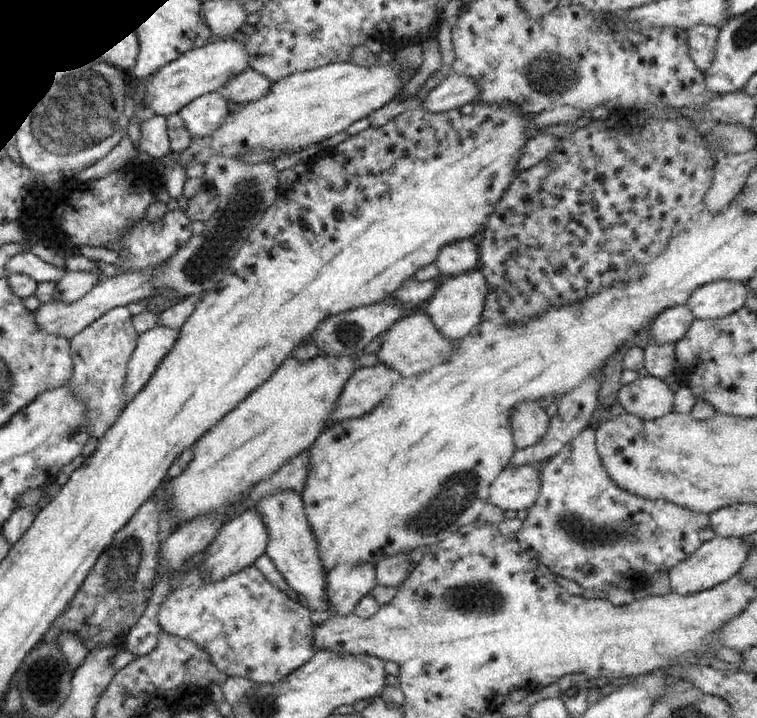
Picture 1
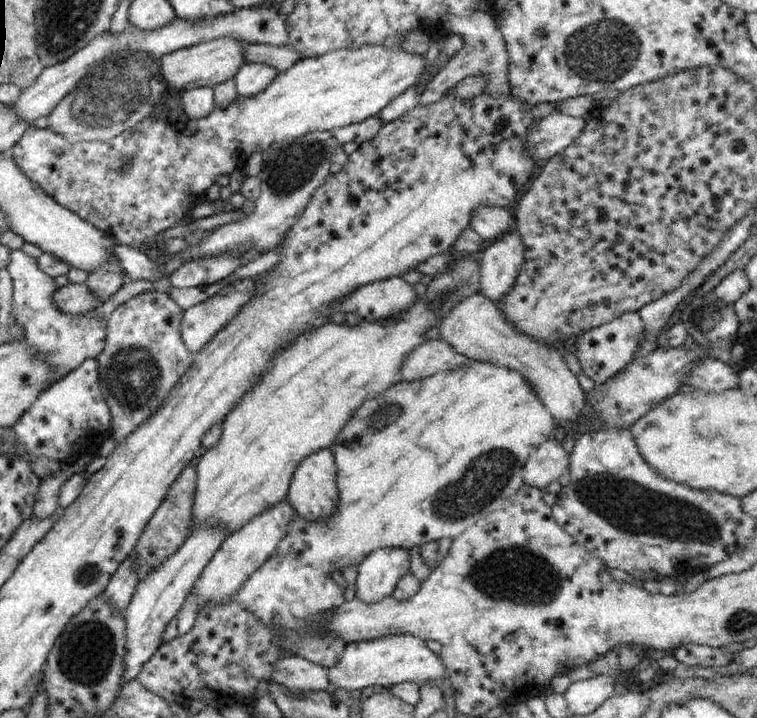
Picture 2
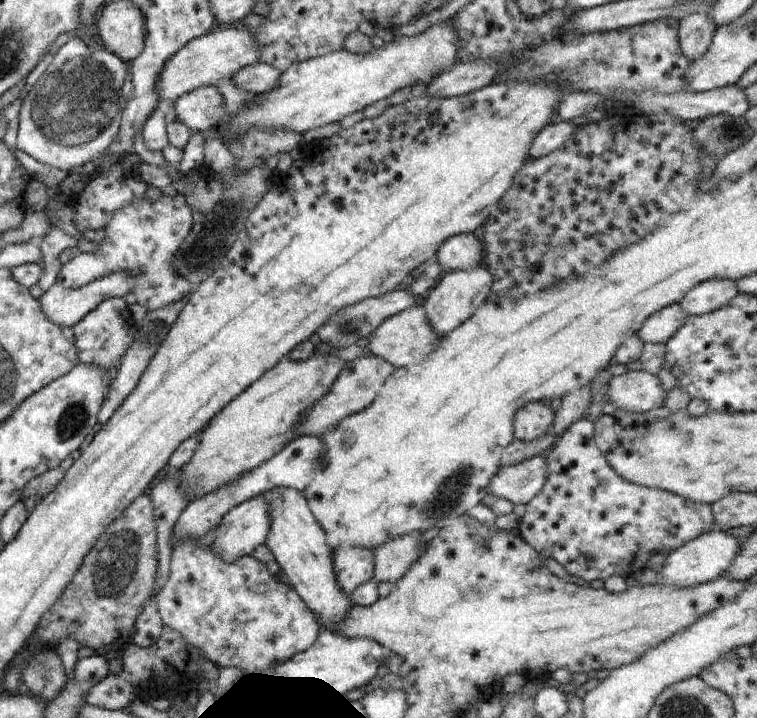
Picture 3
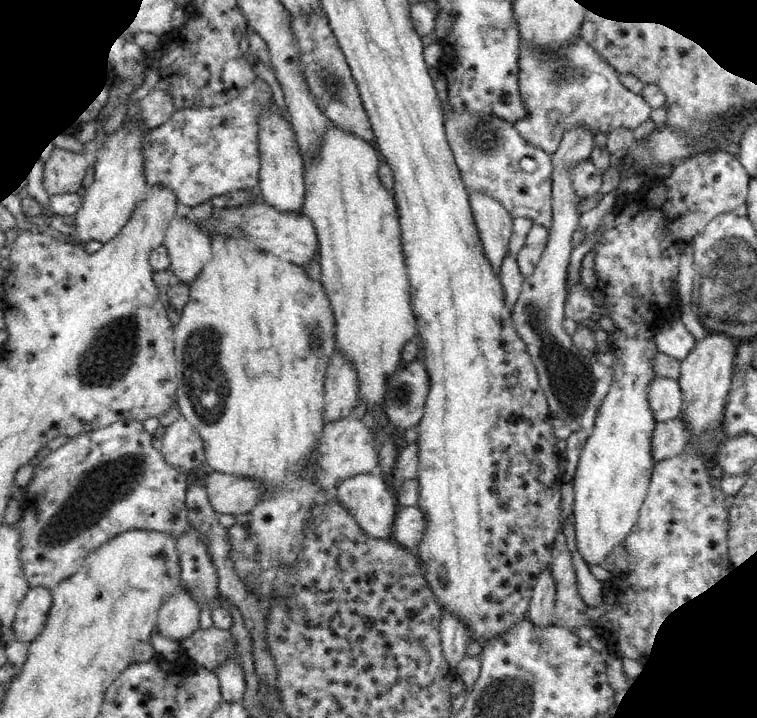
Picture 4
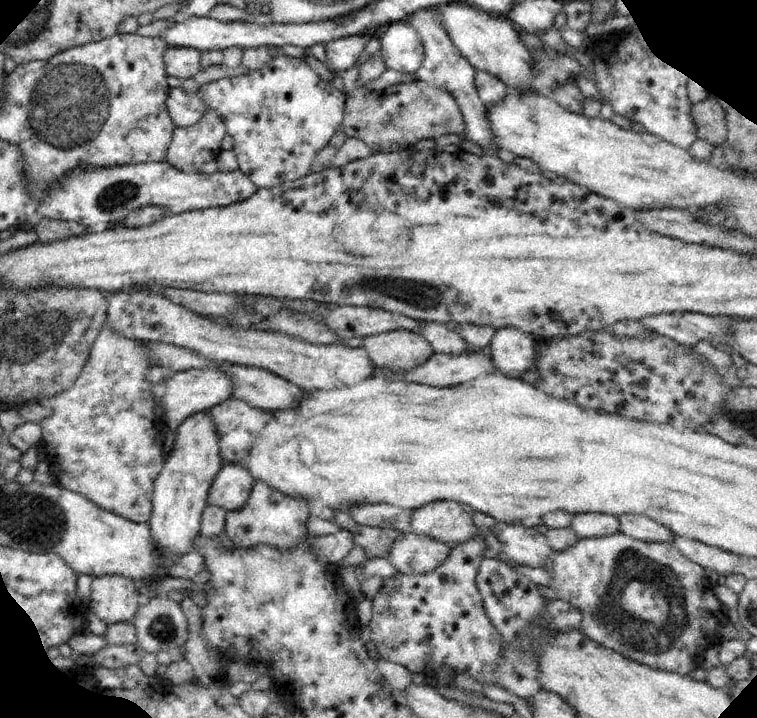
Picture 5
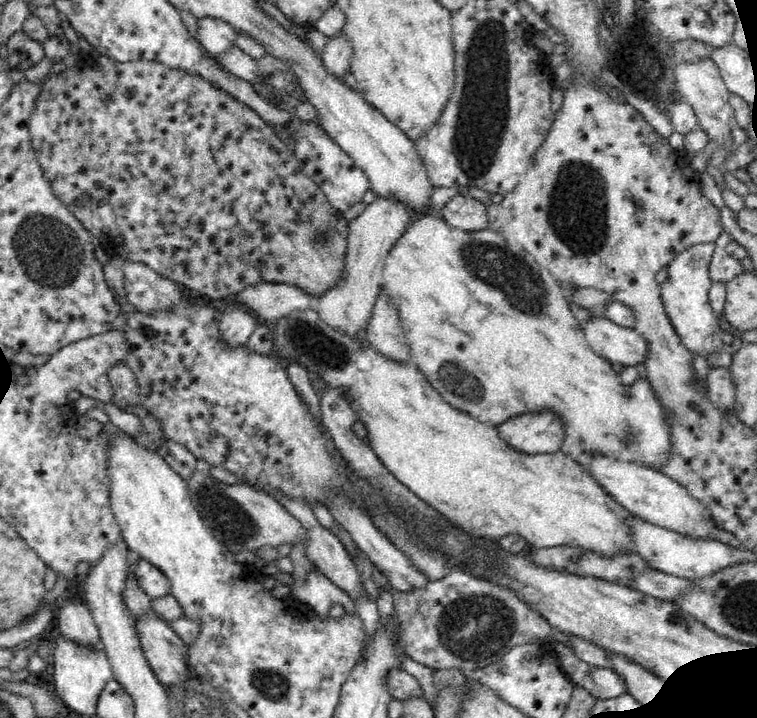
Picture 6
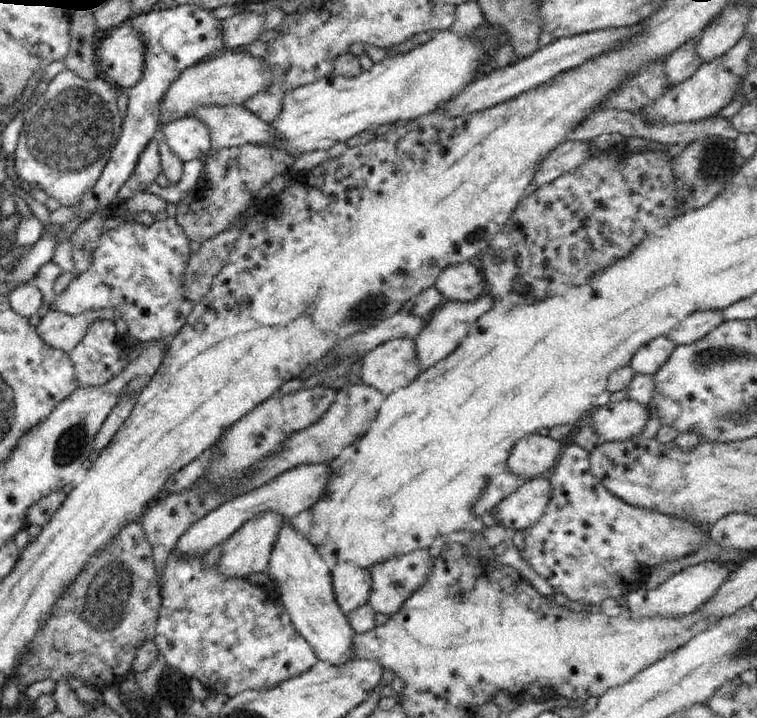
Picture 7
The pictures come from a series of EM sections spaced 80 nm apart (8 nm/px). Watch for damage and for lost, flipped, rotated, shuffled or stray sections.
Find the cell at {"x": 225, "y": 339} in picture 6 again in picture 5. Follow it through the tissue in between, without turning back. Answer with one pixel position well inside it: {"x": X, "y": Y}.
{"x": 514, "y": 352}

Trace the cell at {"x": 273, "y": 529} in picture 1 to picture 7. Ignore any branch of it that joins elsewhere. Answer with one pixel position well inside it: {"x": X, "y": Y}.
{"x": 301, "y": 577}

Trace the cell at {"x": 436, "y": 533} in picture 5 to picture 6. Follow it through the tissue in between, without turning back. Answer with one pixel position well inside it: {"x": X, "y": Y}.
{"x": 348, "y": 307}

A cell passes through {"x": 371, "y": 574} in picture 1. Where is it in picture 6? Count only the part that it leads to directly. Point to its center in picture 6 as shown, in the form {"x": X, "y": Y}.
{"x": 619, "y": 344}

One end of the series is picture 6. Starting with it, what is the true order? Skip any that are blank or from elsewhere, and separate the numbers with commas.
6, 2, 4, 1, 3, 7, 5

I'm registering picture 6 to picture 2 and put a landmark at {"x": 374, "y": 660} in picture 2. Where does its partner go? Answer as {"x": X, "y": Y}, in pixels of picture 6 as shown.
{"x": 695, "y": 328}

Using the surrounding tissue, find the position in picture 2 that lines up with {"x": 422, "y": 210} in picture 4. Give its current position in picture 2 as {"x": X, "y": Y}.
{"x": 224, "y": 390}

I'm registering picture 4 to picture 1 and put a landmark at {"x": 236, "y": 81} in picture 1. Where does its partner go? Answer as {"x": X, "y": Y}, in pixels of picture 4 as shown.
{"x": 672, "y": 437}

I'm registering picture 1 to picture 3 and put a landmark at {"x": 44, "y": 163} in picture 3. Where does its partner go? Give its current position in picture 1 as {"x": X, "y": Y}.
{"x": 44, "y": 173}

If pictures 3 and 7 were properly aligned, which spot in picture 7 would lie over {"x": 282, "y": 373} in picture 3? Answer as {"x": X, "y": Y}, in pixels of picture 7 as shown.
{"x": 278, "y": 400}

